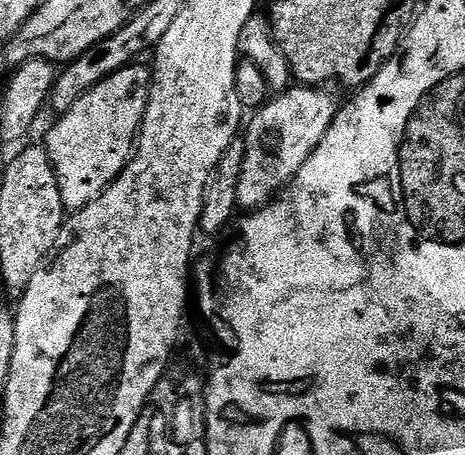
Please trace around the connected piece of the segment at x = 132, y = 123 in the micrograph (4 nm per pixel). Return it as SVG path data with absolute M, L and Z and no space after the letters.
M128 64L120 72L93 86L47 132L45 147L59 179L63 207L68 213L80 212L93 202L123 172L137 144L139 127L151 99L150 67Z

